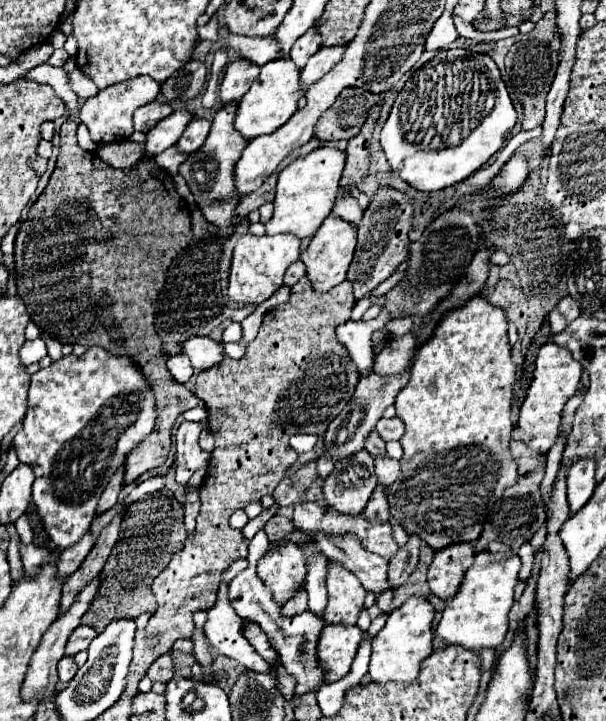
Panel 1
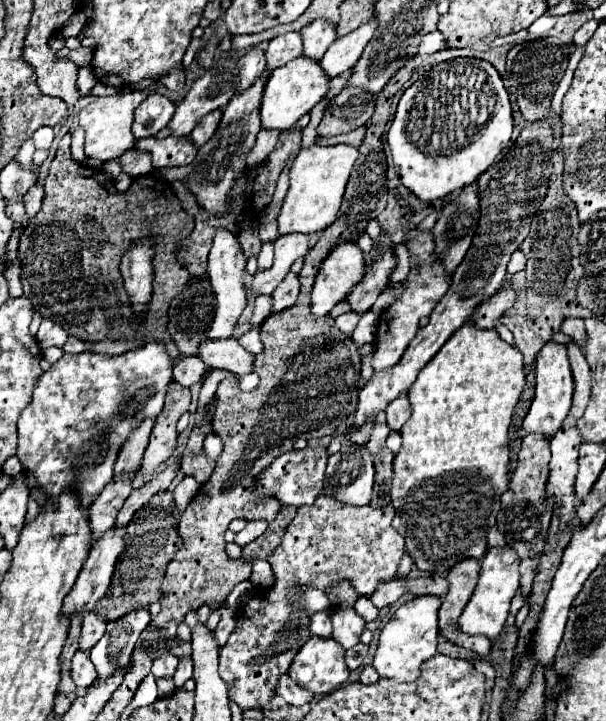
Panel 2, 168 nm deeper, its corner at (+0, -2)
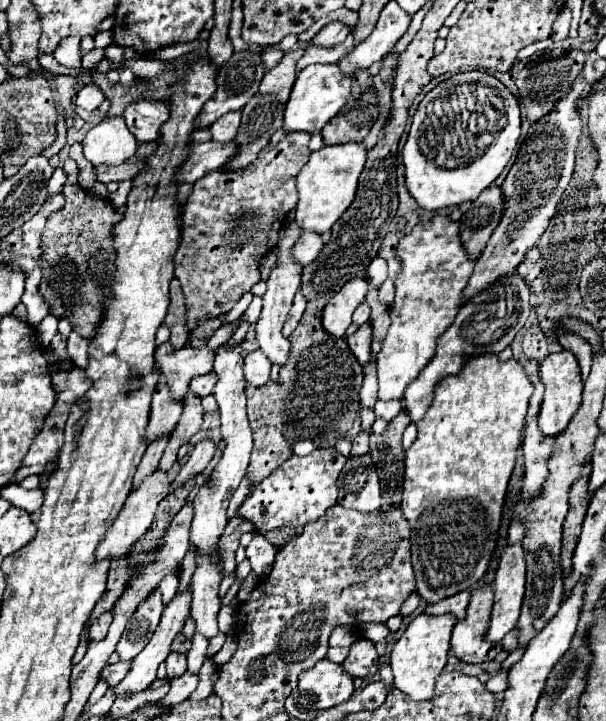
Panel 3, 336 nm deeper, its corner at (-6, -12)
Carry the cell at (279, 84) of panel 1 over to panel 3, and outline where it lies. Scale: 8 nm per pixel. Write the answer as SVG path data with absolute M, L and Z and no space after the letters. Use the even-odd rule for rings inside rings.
M311 64L297 74L291 96L285 104L283 130L285 132L309 132L317 134L321 128L345 106L351 94L353 78L347 78L339 72L337 64Z

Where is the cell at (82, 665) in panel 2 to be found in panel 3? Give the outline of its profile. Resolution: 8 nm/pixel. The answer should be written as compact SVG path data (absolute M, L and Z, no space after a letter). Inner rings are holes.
M117 662L117 664L109 664L99 672L99 680L105 680L107 686L115 686L115 682L119 682L123 678L123 674L127 674L127 666L129 662Z

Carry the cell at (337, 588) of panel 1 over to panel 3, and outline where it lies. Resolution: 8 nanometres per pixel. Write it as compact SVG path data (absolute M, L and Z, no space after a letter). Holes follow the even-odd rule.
M367 638L355 640L349 648L349 656L343 662L343 668L351 676L371 676L377 672L377 650L375 644Z

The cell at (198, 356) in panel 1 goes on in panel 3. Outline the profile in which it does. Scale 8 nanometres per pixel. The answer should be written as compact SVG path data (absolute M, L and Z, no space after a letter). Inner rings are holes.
M255 350L255 352L249 352L245 356L245 380L253 386L263 386L269 382L269 370L271 370L271 362L269 358L261 352L261 350Z

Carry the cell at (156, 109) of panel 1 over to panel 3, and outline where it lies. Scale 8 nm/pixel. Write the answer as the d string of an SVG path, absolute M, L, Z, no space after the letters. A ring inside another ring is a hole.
M139 100L129 104L123 112L127 128L135 134L137 142L159 140L161 126L169 120L169 116L169 104L159 100Z

